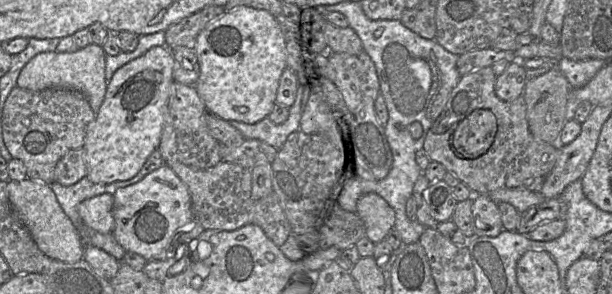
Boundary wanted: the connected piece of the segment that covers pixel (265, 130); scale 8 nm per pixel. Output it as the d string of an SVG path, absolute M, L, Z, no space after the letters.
M296 96L293 105L289 108L289 116L282 124L274 124L268 117L255 124L245 124L237 121L228 122L241 133L244 139L259 140L279 150L288 136L299 130L302 114L301 101L302 96Z

